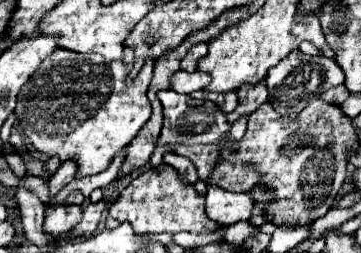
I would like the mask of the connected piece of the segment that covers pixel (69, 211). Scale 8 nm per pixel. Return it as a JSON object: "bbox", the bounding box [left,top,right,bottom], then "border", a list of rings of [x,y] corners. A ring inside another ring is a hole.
{"bbox":[44,205,82,237],"border":[[[60,205],[50,207],[44,221],[44,231],[52,237],[68,235],[82,219],[82,209],[78,205]]]}

